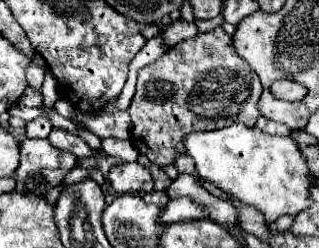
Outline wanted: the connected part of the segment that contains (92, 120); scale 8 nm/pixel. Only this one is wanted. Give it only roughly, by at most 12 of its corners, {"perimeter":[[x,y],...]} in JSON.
{"perimeter":[[77,111],[81,126],[100,138],[131,138],[129,111]]}

